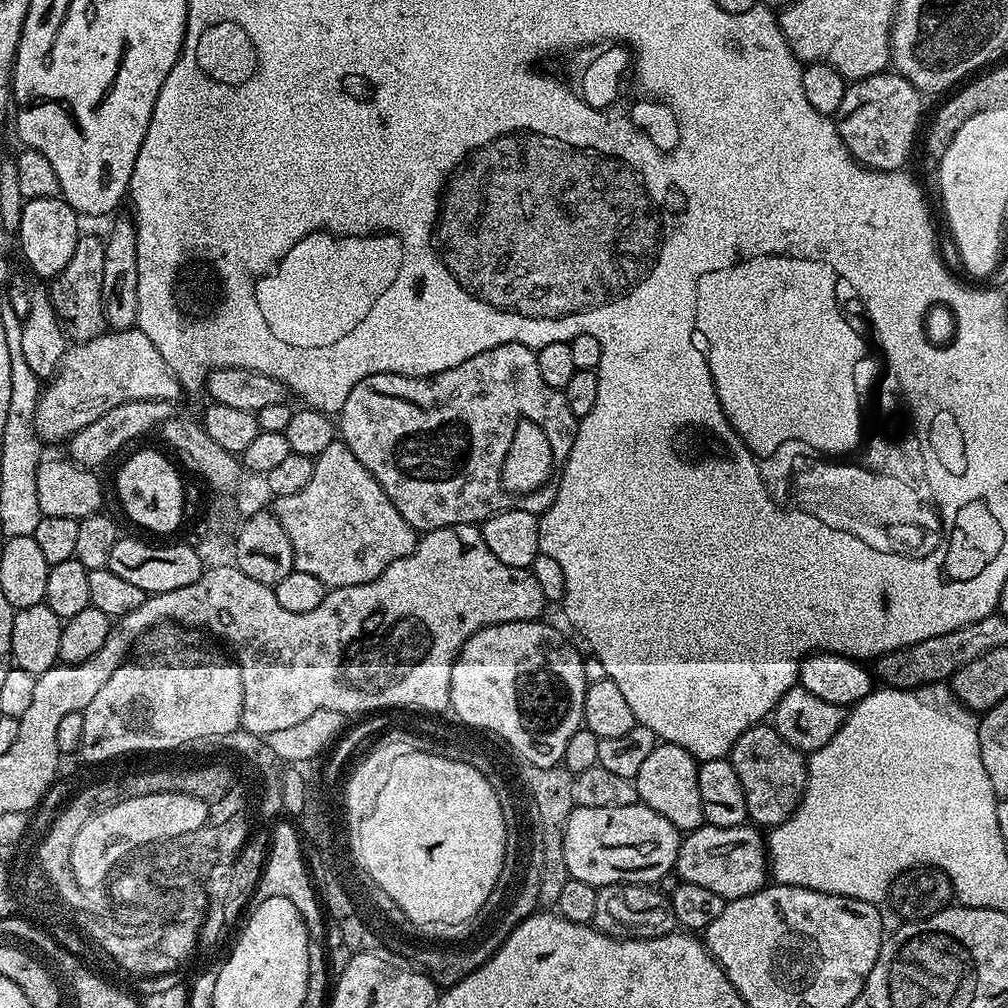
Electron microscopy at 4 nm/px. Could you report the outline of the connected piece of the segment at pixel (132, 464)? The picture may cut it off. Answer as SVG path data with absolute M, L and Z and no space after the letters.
M144 448L141 452L134 453L116 472L116 496L120 499L125 514L138 527L145 528L148 532L172 532L186 520L185 481L180 480L181 469L169 460L152 448Z

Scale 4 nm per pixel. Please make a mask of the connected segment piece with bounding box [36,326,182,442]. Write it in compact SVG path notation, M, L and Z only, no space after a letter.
M133 326L121 332L108 330L105 331L103 336L99 336L93 340L87 340L85 344L73 343L71 347L65 351L62 362L60 363L60 369L56 371L55 376L51 377L51 379L43 385L42 395L40 401L37 403L36 435L44 442L47 442L47 440L61 440L61 442L64 442L67 441L69 437L75 435L76 432L82 430L83 427L89 426L96 418L100 418L102 414L110 410L111 407L120 406L126 402L134 402L135 400L162 399L176 402L180 400L180 388L182 388L182 381L176 377L175 372L170 370L166 358L162 358L162 354L158 354L158 346L154 346L154 342L150 342L150 338L146 338L146 334L139 326Z

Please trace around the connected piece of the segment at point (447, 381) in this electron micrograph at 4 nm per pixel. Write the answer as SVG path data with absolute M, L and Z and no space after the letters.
M506 342L502 346L494 346L494 350L474 354L474 358L466 358L466 362L462 362L458 366L450 366L450 370L442 370L433 376L403 376L402 374L387 372L386 374L374 374L370 378L362 378L362 382L358 382L358 386L354 386L354 390L350 390L350 398L346 398L342 410L338 413L338 436L339 439L343 440L345 446L352 451L354 458L358 458L358 462L362 462L362 466L366 466L366 470L370 470L370 474L374 474L378 486L382 486L382 490L386 490L386 494L390 498L390 502L394 502L398 514L402 514L402 518L406 518L406 522L411 528L416 529L417 533L433 532L439 528L458 526L459 524L479 526L494 514L505 512L511 508L543 514L548 511L549 506L554 502L556 488L545 486L537 488L535 492L525 492L523 494L507 492L502 482L502 466L510 442L514 442L514 430L520 425L522 414L531 418L538 426L542 426L546 438L550 438L553 465L563 466L570 458L570 450L574 450L578 418L574 414L570 414L570 406L566 406L566 398L562 394L556 396L557 408L547 408L544 405L544 399L547 396L550 396L550 389L546 386L546 382L542 382L542 374L538 374L535 351L526 347L525 344Z

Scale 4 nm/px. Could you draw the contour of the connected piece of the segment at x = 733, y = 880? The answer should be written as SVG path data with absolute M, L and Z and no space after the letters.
M705 822L681 839L674 872L675 875L680 875L679 879L683 883L703 886L705 890L711 890L714 894L722 894L722 898L726 902L746 898L750 894L754 894L759 888L765 887L770 876L765 837L759 827L748 822L738 826L714 826Z

